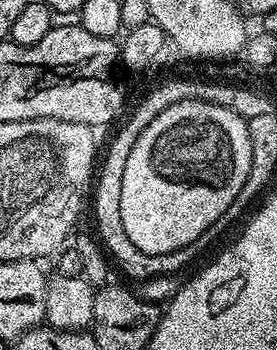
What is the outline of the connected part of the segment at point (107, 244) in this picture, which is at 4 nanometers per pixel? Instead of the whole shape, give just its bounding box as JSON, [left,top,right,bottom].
[91,77,201,279]

